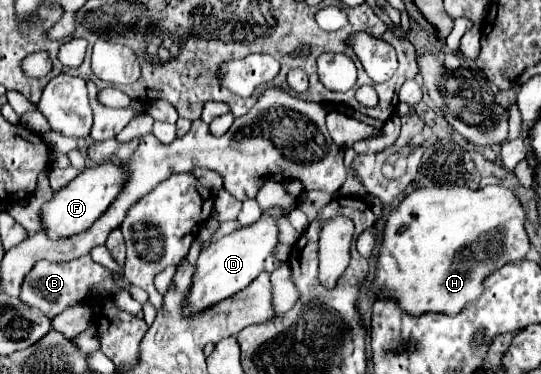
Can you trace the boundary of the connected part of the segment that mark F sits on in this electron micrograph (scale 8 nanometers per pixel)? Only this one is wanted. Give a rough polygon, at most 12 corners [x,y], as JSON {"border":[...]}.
{"border":[[85,168],[43,206],[45,232],[87,230],[117,200],[127,170]]}

